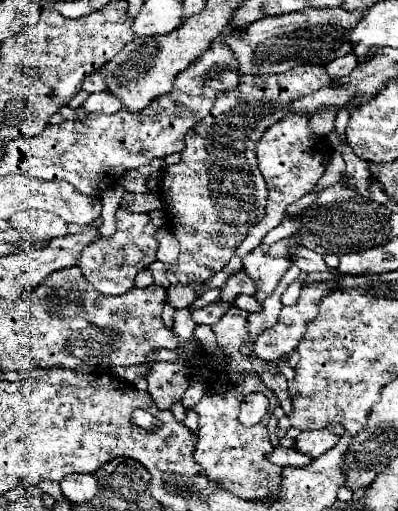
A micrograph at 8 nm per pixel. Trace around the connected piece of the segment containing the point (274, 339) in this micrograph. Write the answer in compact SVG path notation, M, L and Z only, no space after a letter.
M338 281L308 283L306 287L302 287L300 299L296 301L296 305L282 307L276 325L272 325L270 329L266 329L266 331L256 339L256 343L254 343L254 355L258 355L258 357L264 359L264 361L278 359L278 357L282 357L282 355L290 355L290 353L294 351L294 347L302 341L302 337L304 337L304 333L306 333L306 325L316 319L318 303L320 303L324 297L328 297L332 291L336 291L336 287L338 287Z

